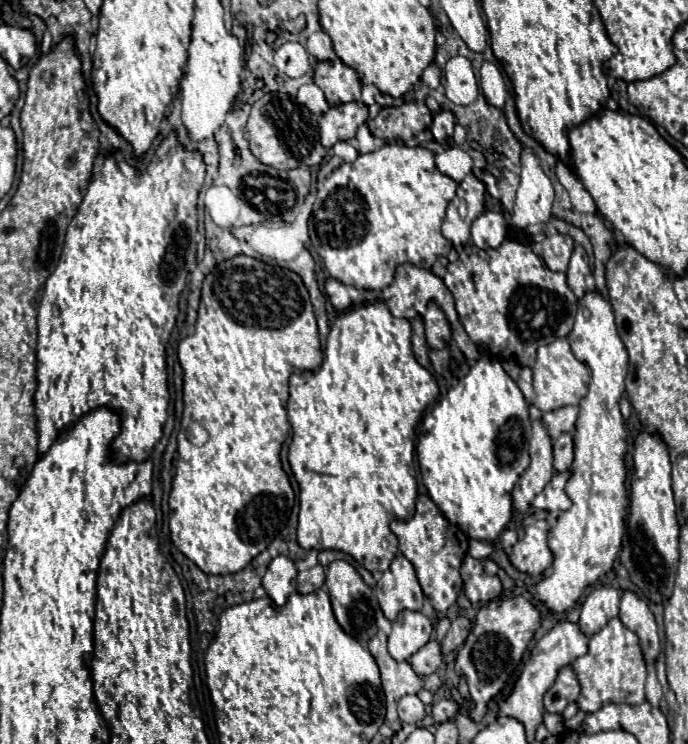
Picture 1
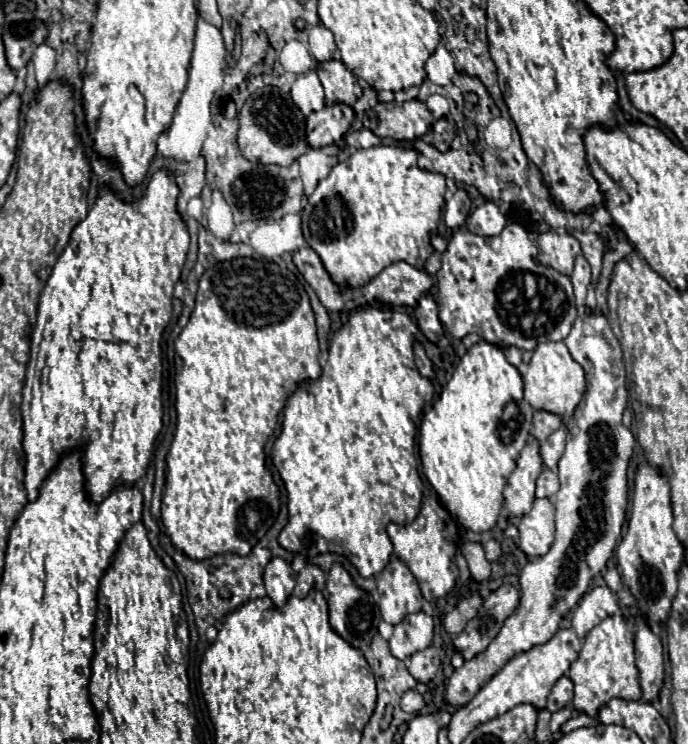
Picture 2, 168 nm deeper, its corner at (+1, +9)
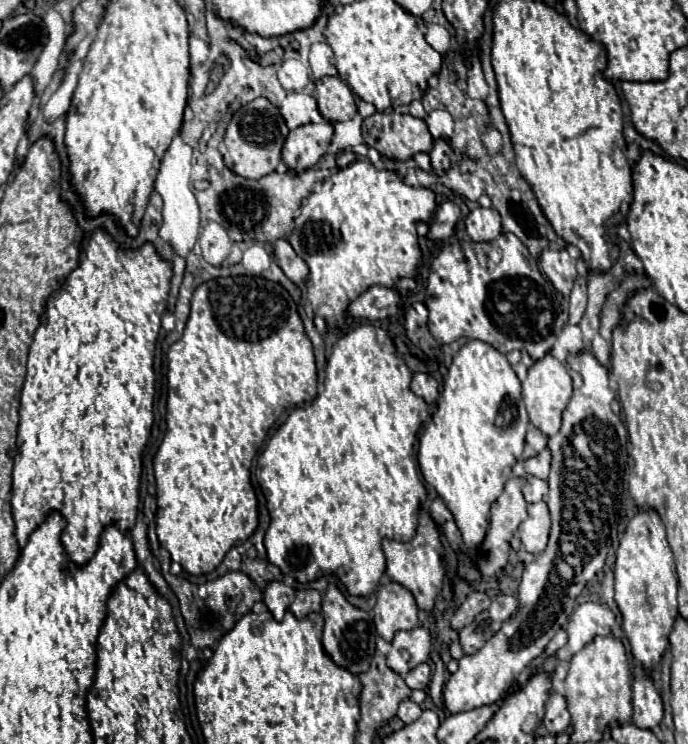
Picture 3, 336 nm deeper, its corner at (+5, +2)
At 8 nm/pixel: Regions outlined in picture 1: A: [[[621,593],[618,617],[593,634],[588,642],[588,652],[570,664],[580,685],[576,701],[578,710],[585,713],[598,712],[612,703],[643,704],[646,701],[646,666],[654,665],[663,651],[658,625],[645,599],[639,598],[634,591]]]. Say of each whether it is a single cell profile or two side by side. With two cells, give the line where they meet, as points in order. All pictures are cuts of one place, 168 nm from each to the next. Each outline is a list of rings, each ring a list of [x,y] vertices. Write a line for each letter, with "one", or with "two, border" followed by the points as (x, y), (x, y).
A: two, border (618, 616), (638, 638), (646, 665)

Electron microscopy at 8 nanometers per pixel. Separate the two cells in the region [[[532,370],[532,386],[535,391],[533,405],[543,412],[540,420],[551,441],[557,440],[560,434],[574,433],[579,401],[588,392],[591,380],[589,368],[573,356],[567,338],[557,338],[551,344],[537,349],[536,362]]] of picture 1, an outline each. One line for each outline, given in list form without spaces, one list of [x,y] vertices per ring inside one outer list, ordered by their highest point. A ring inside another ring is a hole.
[[[557,338],[551,344],[540,346],[532,370],[532,386],[535,391],[533,405],[543,413],[565,406],[578,406],[588,392],[591,380],[589,368],[573,356],[567,338]]]
[[[565,406],[544,412],[540,420],[547,429],[551,441],[554,441],[560,434],[574,433],[578,414],[578,406]]]

